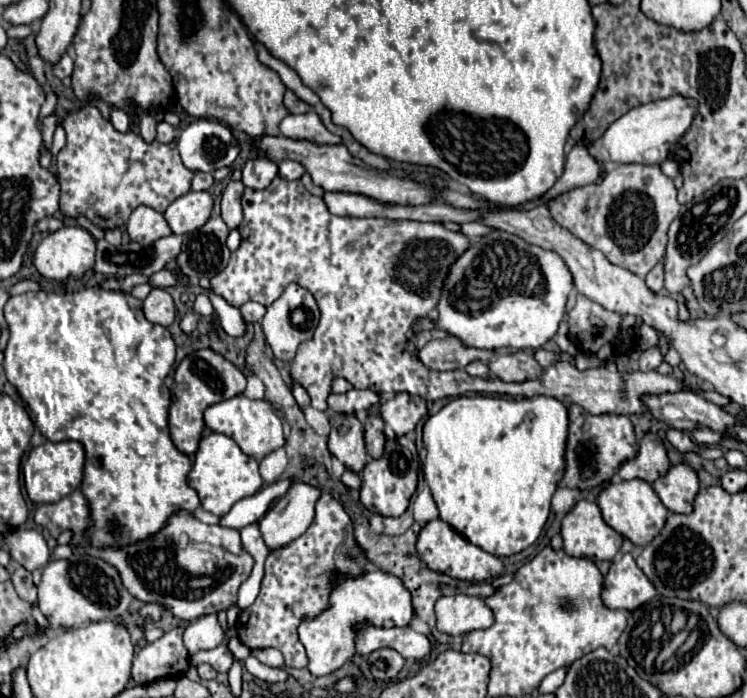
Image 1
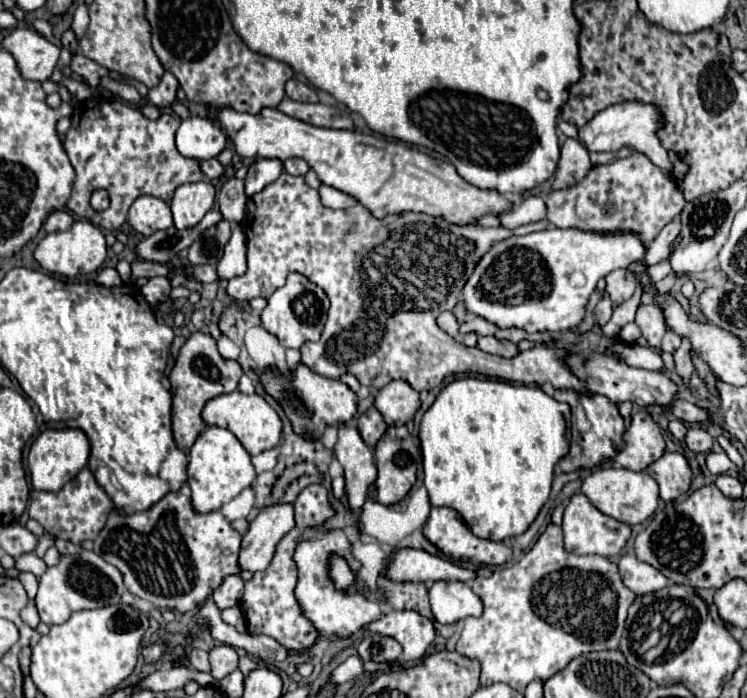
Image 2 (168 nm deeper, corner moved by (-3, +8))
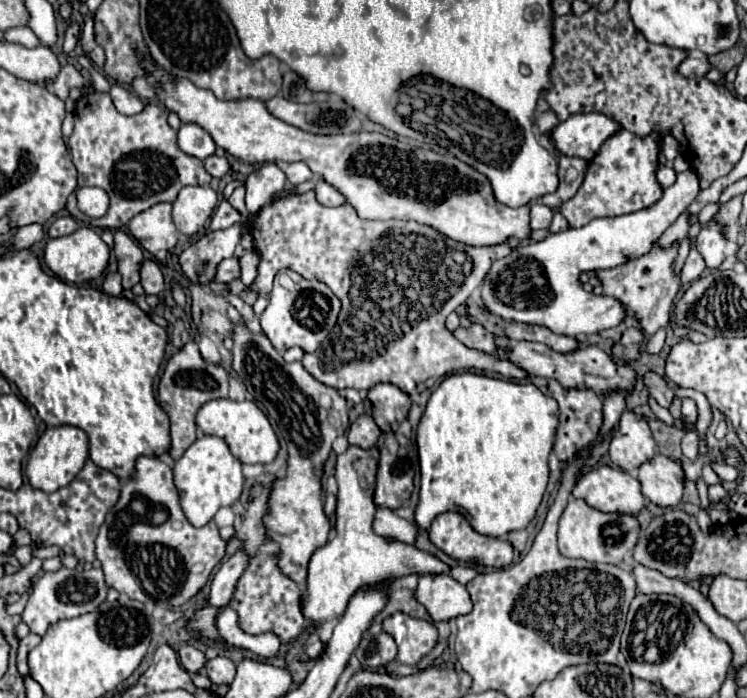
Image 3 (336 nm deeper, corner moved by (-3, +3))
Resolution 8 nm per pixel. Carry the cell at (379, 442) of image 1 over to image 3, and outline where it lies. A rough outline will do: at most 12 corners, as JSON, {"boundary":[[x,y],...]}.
{"boundary":[[369,415],[351,423],[349,445],[371,449],[381,431]]}

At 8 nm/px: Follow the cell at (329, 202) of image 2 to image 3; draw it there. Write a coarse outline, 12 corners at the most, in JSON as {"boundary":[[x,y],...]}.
{"boundary":[[317,179],[315,195],[321,205],[343,205],[343,197],[325,179]]}

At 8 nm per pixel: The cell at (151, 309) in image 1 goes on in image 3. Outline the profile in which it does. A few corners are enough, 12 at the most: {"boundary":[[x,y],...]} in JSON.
{"boundary":[[143,259],[139,275],[147,295],[165,289],[157,261]]}

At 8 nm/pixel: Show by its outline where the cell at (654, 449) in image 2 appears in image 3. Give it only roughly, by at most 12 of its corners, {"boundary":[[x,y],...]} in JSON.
{"boundary":[[625,411],[609,443],[611,463],[635,473],[657,451],[647,421]]}

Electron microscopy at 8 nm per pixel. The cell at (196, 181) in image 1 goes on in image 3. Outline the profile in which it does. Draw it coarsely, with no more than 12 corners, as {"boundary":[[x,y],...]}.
{"boundary":[[211,155],[205,169],[213,177],[223,177],[229,171],[225,157]]}

